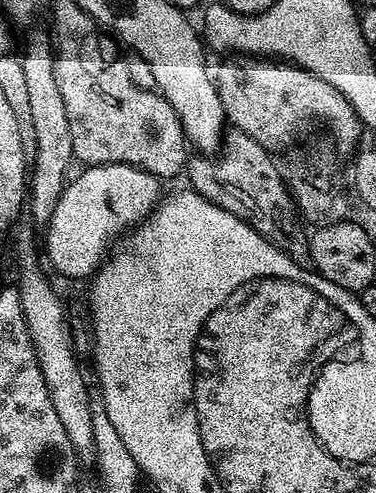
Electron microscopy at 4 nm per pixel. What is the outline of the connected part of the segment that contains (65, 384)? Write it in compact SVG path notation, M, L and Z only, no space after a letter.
M46 275L41 279L26 279L24 321L30 330L30 338L34 340L40 373L44 373L44 381L50 390L52 405L60 416L60 422L64 424L68 441L72 441L75 453L83 460L93 460L96 455L92 429L94 407L92 402L90 403L90 391L86 388L82 367L78 364L78 355L74 352L74 339L66 335L66 311L62 308L62 299L50 288L50 283L51 280Z

